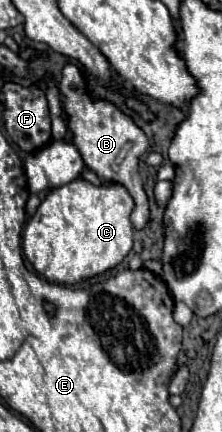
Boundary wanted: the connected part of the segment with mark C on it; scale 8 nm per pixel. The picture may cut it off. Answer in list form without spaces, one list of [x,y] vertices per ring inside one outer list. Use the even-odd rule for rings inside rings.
[[[74,179],[74,181],[54,189],[52,193],[48,193],[48,197],[40,203],[38,211],[28,221],[28,225],[22,233],[24,255],[32,263],[36,273],[46,277],[50,283],[74,285],[84,279],[96,277],[96,275],[120,265],[122,259],[130,253],[132,231],[134,231],[132,223],[130,223],[132,211],[134,211],[134,199],[118,183],[104,183],[104,185],[96,187],[84,179]]]

